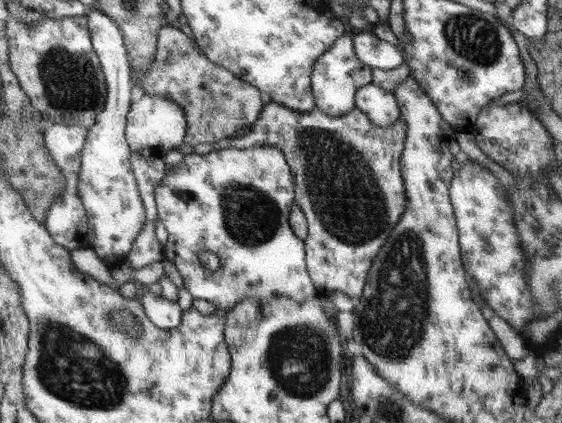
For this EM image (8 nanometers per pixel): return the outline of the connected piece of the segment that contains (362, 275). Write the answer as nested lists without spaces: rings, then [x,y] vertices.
[[[272,101],[264,107],[250,133],[244,137],[214,142],[213,149],[274,145],[283,150],[296,179],[296,203],[304,211],[308,225],[304,239],[306,260],[313,284],[317,286],[316,295],[328,296],[330,293],[342,292],[358,300],[364,295],[374,258],[406,210],[408,198],[404,189],[404,175],[401,173],[401,155],[406,139],[408,129],[402,119],[384,129],[357,107],[342,116],[330,117],[317,107],[306,113]]]

